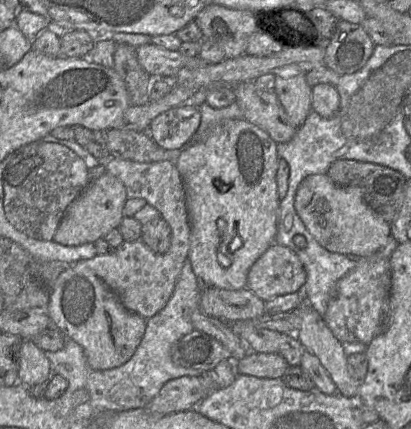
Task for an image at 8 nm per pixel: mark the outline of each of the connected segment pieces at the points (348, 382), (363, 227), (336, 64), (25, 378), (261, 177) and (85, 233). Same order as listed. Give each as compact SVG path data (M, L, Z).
M307 302L294 311L301 318L300 329L295 334L297 339L319 359L336 384L337 393L357 400L360 382L348 373L342 343L333 336L323 317Z
M326 174L302 180L294 207L310 234L330 252L367 257L383 249L391 235L390 224L368 206L361 188L336 185Z
M339 19L333 36L323 45L325 67L340 76L353 74L366 64L374 46L361 24Z
M24 340L20 348L19 381L30 388L52 377L52 367L45 352L42 351L33 341Z
M245 119L224 120L199 140L185 146L176 167L181 176L191 227L188 259L205 287L225 290L246 288L249 269L273 244L277 234L280 200L277 194L277 143L262 129Z
M106 172L92 180L86 189L71 203L56 230L53 240L66 246L94 243L119 225L124 217L123 209L128 199L121 180Z

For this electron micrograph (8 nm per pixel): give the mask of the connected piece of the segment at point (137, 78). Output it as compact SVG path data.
M120 43L114 52L114 70L124 81L131 106L143 106L150 101L153 77L148 75L137 60L136 48Z

